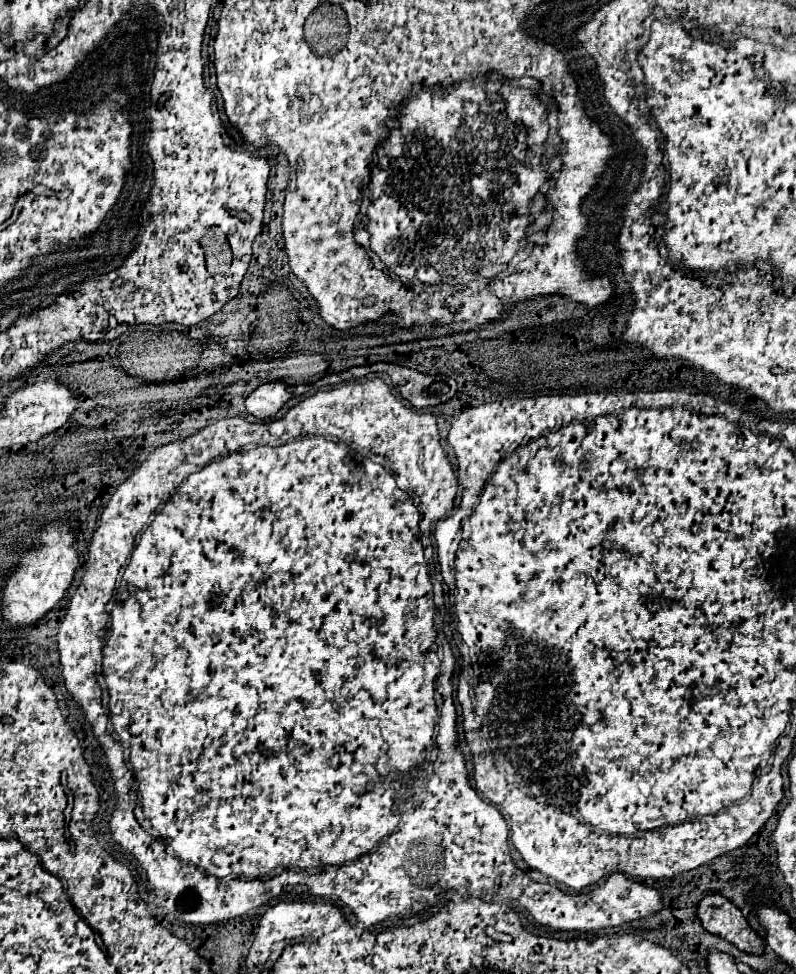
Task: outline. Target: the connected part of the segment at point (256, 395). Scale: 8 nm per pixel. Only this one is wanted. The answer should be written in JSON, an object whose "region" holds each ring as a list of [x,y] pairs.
{"region":[[[269,382],[269,384],[261,384],[247,400],[247,412],[251,416],[255,416],[257,420],[267,420],[273,418],[283,404],[287,404],[291,400],[293,394],[304,394],[312,387],[306,384],[298,384],[296,386],[289,386],[283,382]]]}

